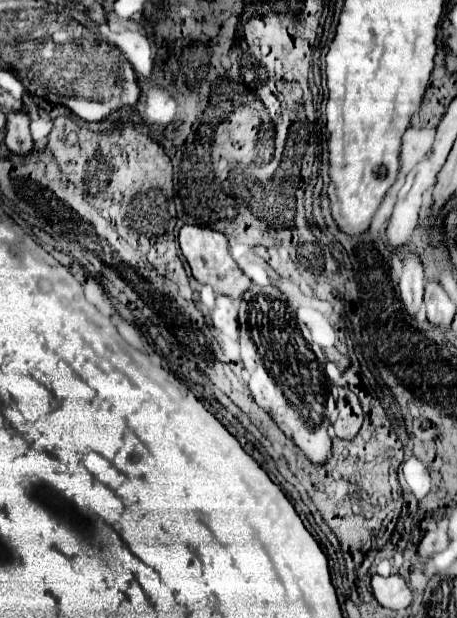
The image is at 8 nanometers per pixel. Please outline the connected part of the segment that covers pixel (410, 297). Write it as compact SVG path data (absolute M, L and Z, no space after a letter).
M407 253L403 259L403 275L401 275L401 299L409 317L417 317L423 305L423 265L417 255Z

